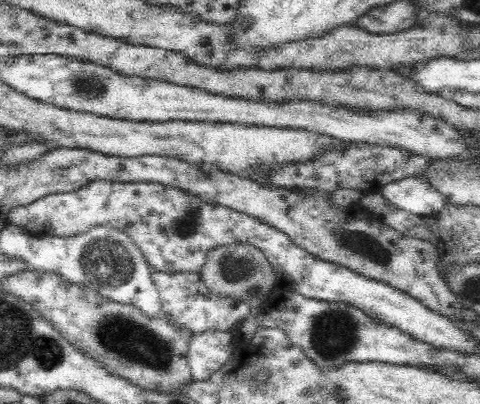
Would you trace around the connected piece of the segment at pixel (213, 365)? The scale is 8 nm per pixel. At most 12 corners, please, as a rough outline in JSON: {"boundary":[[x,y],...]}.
{"boundary":[[228,329],[194,335],[187,355],[191,378],[210,378],[228,362]]}

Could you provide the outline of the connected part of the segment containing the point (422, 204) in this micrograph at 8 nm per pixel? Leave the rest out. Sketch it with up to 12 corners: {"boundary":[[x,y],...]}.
{"boundary":[[426,177],[381,187],[395,207],[422,216],[448,203]]}

